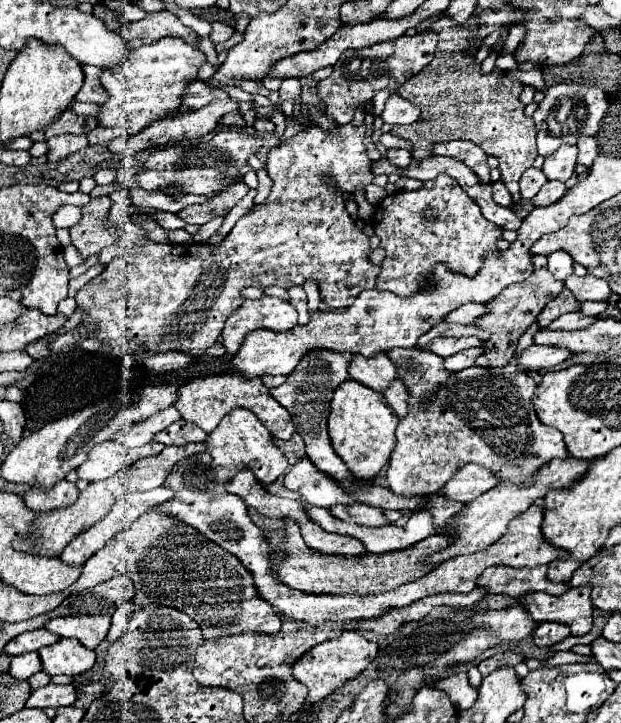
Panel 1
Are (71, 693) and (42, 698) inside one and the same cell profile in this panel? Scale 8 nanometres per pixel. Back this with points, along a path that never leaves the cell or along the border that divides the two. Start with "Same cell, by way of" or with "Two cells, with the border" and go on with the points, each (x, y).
Same cell, by way of (41, 694)

